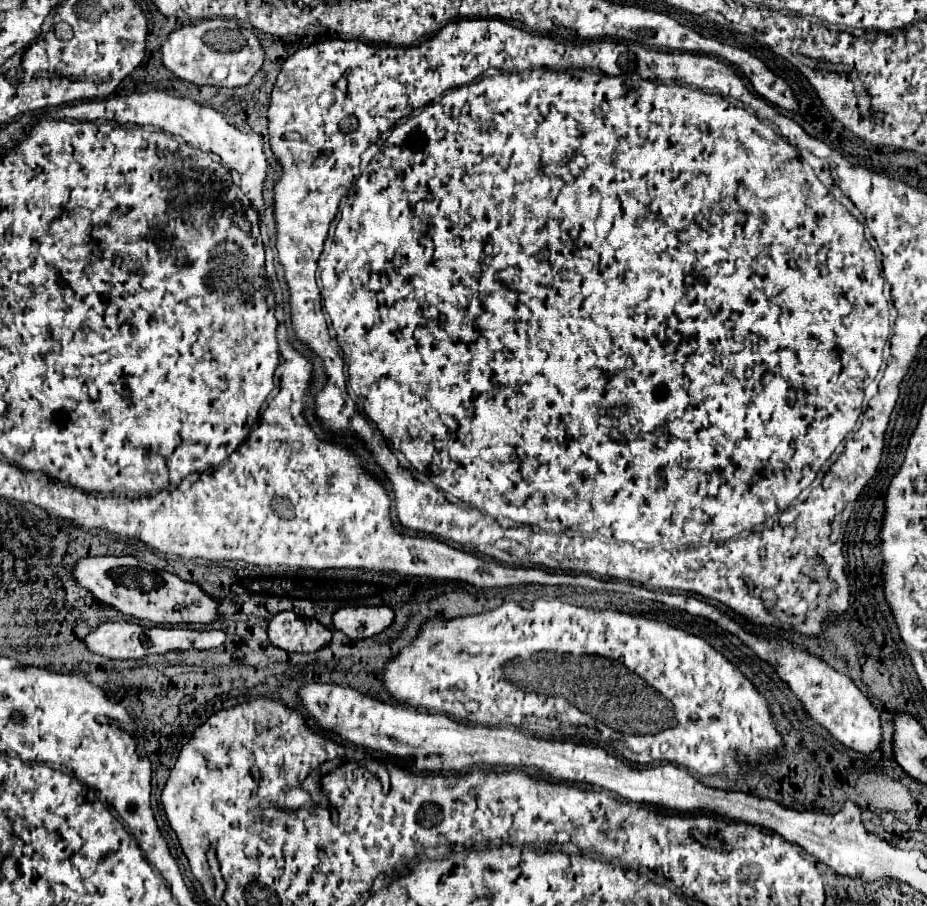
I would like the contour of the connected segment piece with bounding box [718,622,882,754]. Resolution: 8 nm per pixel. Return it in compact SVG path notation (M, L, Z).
M718 622L724 630L738 636L742 644L746 644L760 660L768 662L778 678L788 684L788 688L796 694L796 698L802 702L804 712L822 728L826 728L838 742L842 742L846 748L852 748L860 754L872 754L878 750L878 744L882 740L882 724L880 724L880 712L870 704L870 700L854 686L854 682L830 668L826 662L806 654L802 648L792 646L788 642L772 642L768 638L756 638L736 622Z

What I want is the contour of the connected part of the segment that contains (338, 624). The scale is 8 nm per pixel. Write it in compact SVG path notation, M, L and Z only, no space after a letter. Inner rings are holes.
M340 608L334 614L334 628L344 632L352 640L364 640L380 634L394 622L392 608Z

